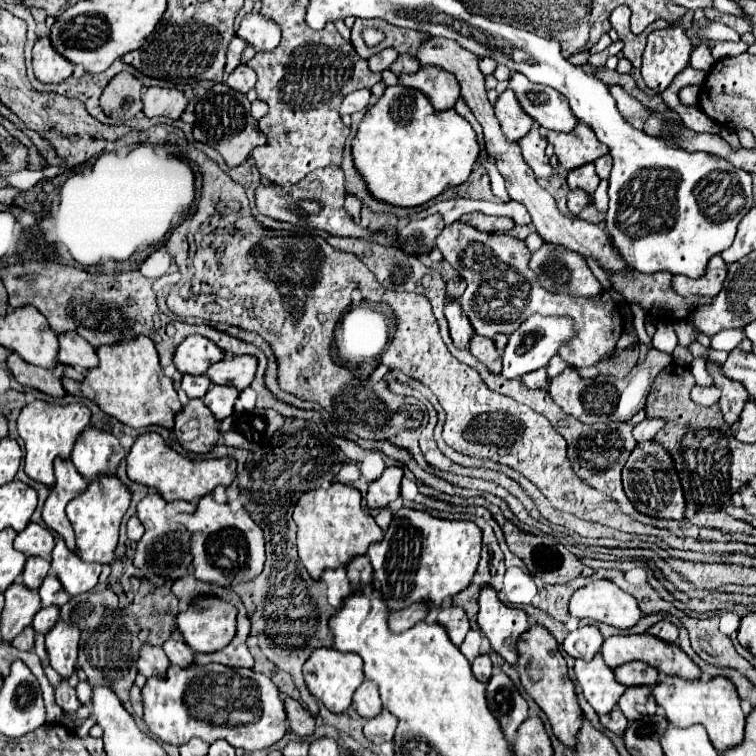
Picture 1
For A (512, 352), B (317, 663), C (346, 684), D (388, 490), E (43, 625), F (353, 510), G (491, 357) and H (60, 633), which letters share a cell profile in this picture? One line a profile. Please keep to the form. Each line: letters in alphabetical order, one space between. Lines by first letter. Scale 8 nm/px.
A
B C
D
E
F
G
H

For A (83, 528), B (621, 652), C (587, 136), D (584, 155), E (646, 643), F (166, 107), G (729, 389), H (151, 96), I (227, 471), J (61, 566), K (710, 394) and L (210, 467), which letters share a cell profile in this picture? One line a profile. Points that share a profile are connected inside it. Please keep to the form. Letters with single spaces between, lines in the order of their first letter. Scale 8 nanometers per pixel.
A
B E
C D
F H
G
I L
J
K

